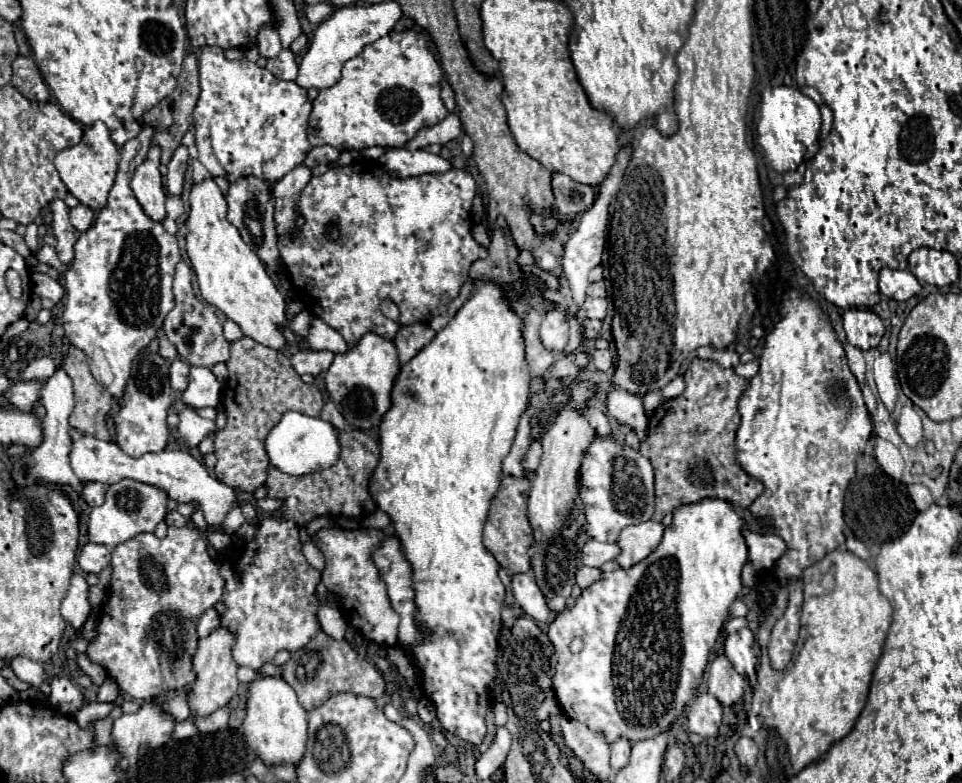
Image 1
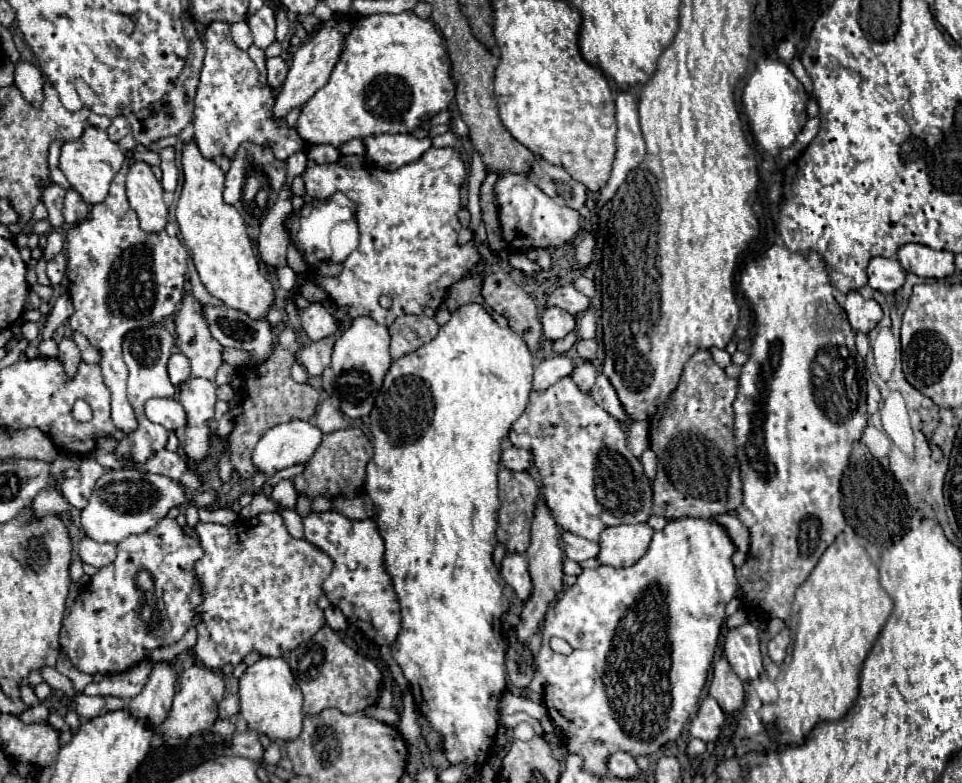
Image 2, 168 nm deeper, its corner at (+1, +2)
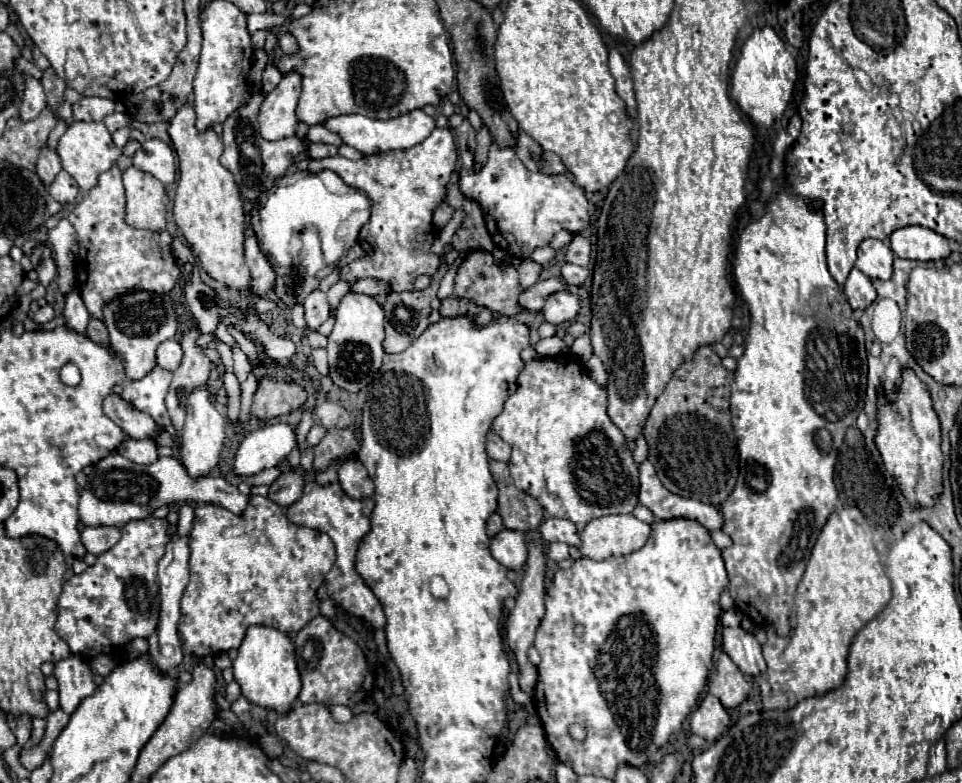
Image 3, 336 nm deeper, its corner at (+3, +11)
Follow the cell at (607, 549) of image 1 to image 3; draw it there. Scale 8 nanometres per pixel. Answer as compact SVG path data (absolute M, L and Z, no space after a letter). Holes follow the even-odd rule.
M546 518L540 526L540 538L544 542L564 542L568 546L580 546L582 542L576 534L576 526L562 518Z

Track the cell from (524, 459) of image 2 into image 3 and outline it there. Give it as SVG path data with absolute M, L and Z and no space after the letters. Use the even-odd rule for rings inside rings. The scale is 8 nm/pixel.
M492 430L486 434L486 452L488 452L488 458L492 460L502 460L502 462L510 460L510 446Z

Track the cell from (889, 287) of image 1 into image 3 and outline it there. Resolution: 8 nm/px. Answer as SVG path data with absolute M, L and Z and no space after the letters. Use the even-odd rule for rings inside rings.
M866 238L860 242L856 268L864 272L868 278L890 280L892 262L894 262L894 252L888 242L876 238Z

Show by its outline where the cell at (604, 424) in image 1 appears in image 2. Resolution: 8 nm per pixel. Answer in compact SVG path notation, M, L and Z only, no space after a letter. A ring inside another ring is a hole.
M588 361L576 365L576 367L574 367L574 373L572 373L574 383L576 383L576 385L580 387L580 391L586 393L586 395L590 395L592 387L594 387L594 383L596 383L596 377L598 377L598 371L596 371L594 365L588 363Z

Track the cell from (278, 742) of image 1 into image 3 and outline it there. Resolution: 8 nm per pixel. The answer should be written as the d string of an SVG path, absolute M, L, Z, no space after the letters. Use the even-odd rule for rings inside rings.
M252 624L246 630L246 636L238 648L238 654L232 662L234 680L242 688L242 696L246 696L252 704L274 708L278 712L288 712L298 698L300 692L300 674L296 668L296 652L290 636L272 626Z

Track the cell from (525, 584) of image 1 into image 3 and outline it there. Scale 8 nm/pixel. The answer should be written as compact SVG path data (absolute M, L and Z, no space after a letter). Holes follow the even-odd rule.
M504 528L490 540L490 552L502 566L506 566L510 570L522 570L522 566L528 558L524 532Z

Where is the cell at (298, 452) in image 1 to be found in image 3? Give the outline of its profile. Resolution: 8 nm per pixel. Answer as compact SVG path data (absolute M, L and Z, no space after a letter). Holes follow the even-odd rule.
M270 424L250 432L234 456L234 474L248 478L282 464L296 446L296 432L288 424Z

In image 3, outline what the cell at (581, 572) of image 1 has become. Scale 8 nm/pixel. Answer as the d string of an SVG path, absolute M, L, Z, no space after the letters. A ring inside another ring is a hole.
M554 542L548 546L548 558L556 560L556 562L562 562L568 558L568 546L562 544L562 542Z

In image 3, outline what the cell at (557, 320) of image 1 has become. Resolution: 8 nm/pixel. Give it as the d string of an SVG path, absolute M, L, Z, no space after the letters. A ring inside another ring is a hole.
M562 290L562 292L554 292L554 294L548 296L546 306L542 308L542 314L544 314L546 322L558 326L562 322L574 320L578 310L580 310L578 296L568 292L568 290Z

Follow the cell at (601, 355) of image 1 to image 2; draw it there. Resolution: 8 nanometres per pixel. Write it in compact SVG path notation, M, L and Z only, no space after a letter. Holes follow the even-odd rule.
M580 339L580 341L576 343L576 353L578 353L580 359L584 359L584 361L592 361L592 359L596 357L596 353L598 353L598 343L596 343L594 339L590 339L590 341Z

